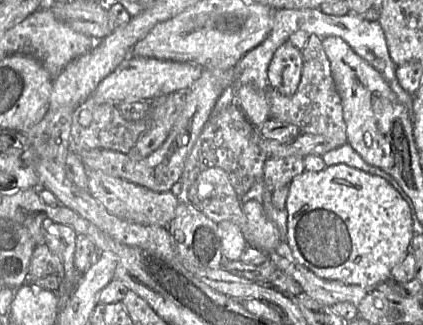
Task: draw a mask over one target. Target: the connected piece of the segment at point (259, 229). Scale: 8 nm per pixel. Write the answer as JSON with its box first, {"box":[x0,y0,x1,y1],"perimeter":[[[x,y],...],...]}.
{"box":[241,199,282,253],"perimeter":[[[255,199],[241,203],[241,208],[246,218],[241,232],[247,245],[269,253],[282,241],[276,224],[265,213],[263,204]]]}

